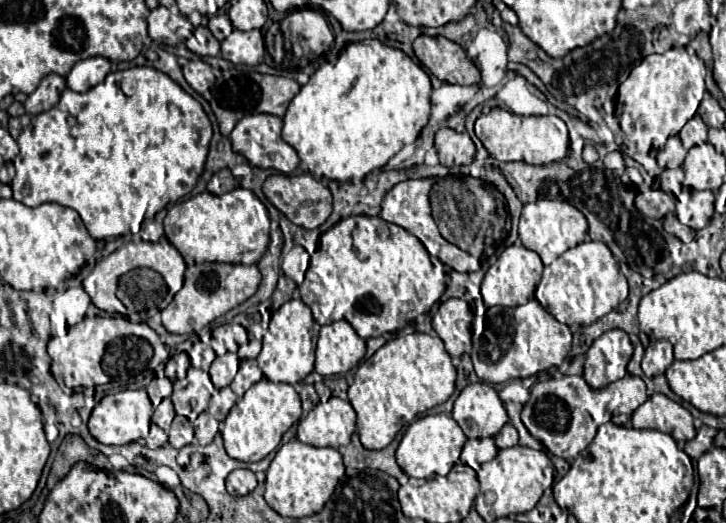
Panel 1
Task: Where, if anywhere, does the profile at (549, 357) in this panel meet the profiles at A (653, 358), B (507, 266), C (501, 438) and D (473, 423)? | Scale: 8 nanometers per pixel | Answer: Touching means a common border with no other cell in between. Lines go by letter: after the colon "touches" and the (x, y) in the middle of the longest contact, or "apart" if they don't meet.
A: apart
B: touches (509, 306)
C: apart
D: touches (486, 382)

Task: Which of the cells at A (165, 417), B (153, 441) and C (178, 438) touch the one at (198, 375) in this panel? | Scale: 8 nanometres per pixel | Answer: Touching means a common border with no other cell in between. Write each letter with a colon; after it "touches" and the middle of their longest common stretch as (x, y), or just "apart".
A: touches (172, 405)
B: apart
C: touches (184, 416)

